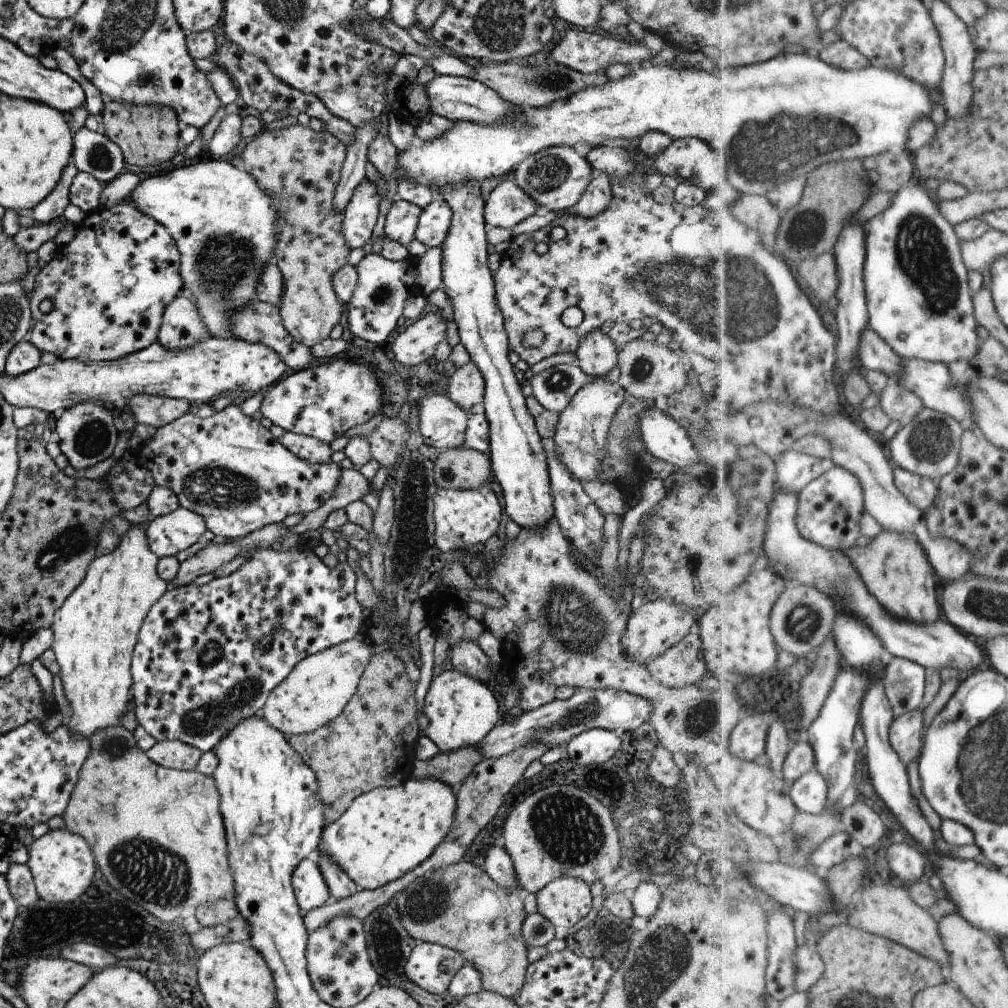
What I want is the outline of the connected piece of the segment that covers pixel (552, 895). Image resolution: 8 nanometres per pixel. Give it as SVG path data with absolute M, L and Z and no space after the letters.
M559 877L535 893L536 912L555 928L569 928L591 910L589 885L580 878Z

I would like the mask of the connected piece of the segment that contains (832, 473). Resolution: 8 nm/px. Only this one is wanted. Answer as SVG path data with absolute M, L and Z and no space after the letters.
M835 465L810 482L801 492L797 526L799 532L811 542L825 548L846 551L853 548L861 534L860 520L864 517L864 487L860 478L846 468Z

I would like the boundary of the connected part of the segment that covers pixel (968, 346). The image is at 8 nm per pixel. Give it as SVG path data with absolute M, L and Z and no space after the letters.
M913 185L913 188L901 188L901 190L894 194L889 207L881 214L875 215L865 223L864 227L868 234L866 238L868 249L864 268L864 279L870 314L869 326L875 329L903 359L918 358L945 364L951 364L951 362L955 362L955 360L973 361L977 353L980 352L982 341L979 339L979 334L977 334L977 328L979 328L980 324L976 319L975 302L970 286L969 270L962 257L963 241L956 233L956 227L954 227L952 222L949 222L949 219L945 218L945 215L939 210L938 204L933 202L933 200L929 198L929 194L927 194L923 188L919 188L919 186Z

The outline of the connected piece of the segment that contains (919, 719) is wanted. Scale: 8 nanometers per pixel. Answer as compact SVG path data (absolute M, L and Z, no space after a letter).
M922 711L908 712L896 718L890 729L890 742L905 764L920 758L925 734Z

